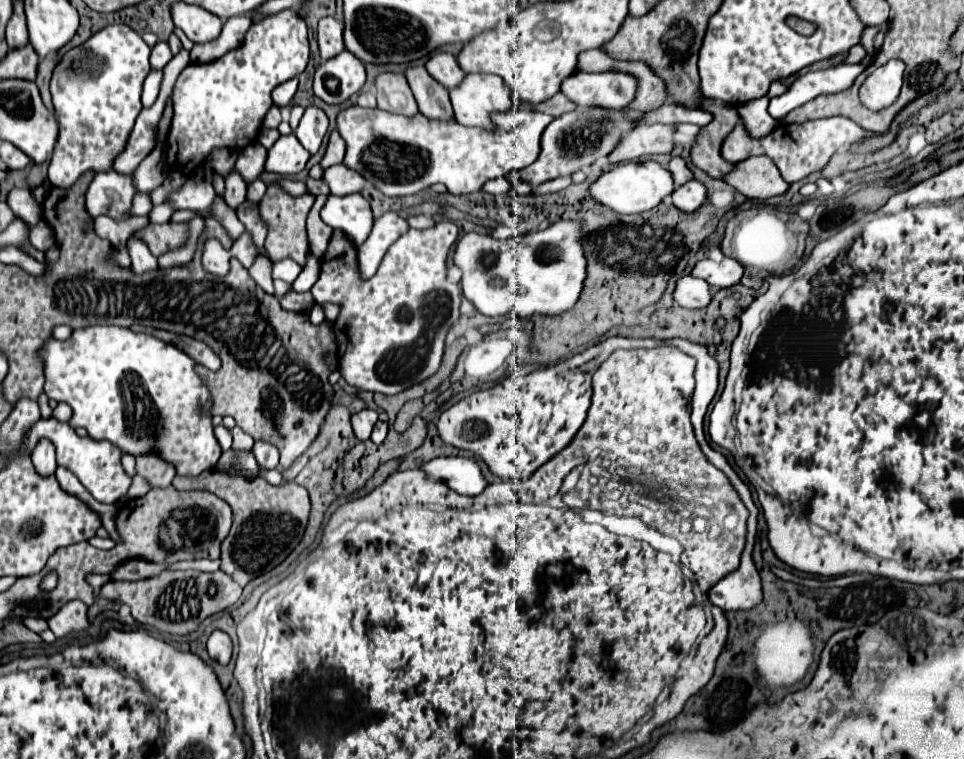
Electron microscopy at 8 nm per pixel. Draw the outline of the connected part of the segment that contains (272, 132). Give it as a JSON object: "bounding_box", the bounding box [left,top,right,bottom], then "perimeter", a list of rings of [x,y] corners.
{"bounding_box":[259,129,281,149],"perimeter":[[[261,129],[261,131],[259,131],[259,143],[269,149],[269,147],[277,141],[279,135],[281,135],[281,133],[279,133],[277,129]]]}

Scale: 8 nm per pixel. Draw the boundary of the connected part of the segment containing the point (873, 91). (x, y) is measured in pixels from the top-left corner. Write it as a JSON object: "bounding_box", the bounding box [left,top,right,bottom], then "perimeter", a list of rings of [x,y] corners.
{"bounding_box":[859,59,903,111],"perimeter":[[[891,59],[883,67],[877,68],[863,82],[859,89],[861,102],[874,111],[879,111],[887,105],[891,105],[901,89],[903,83],[903,61]]]}

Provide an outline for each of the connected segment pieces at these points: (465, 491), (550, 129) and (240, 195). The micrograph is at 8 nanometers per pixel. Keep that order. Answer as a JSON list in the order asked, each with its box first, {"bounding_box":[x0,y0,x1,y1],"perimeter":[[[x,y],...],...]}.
[{"bounding_box":[419,457,487,495],"perimeter":[[[435,457],[419,467],[427,479],[443,481],[459,495],[479,495],[487,481],[481,475],[479,465],[471,457]]]},{"bounding_box":[513,107,633,187],"perimeter":[[[591,107],[587,111],[575,109],[571,113],[565,113],[557,119],[553,119],[551,125],[547,125],[547,129],[543,131],[541,153],[539,153],[537,161],[521,171],[513,171],[513,177],[523,179],[525,183],[535,187],[535,185],[541,185],[549,179],[555,179],[561,175],[571,175],[577,169],[591,165],[599,157],[605,159],[607,153],[611,153],[611,149],[619,141],[619,137],[623,137],[631,129],[633,129],[633,121],[623,111],[609,111],[609,109]]]},{"bounding_box":[225,169,247,209],"perimeter":[[[231,169],[227,175],[225,175],[225,203],[235,209],[239,207],[243,201],[245,201],[245,195],[247,195],[247,183],[243,181],[243,177]]]}]

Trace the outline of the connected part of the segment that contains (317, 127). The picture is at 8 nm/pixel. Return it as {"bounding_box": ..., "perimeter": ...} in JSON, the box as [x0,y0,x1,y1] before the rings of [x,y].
{"bounding_box":[295,105,327,155],"perimeter":[[[309,105],[299,121],[299,127],[295,129],[295,137],[301,141],[301,145],[313,155],[317,153],[325,133],[327,133],[327,115],[323,113],[323,109]]]}

